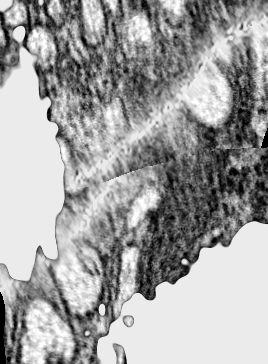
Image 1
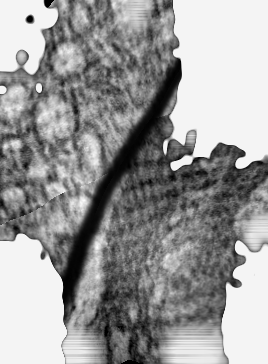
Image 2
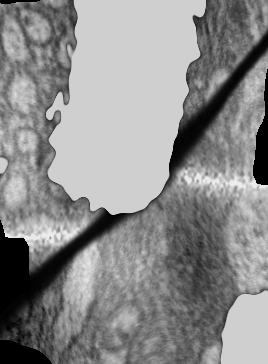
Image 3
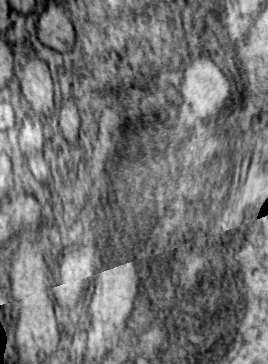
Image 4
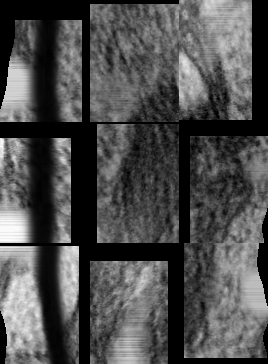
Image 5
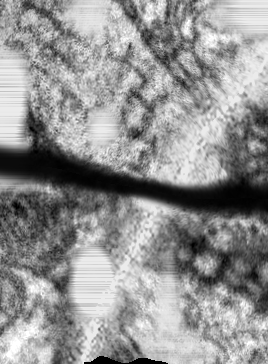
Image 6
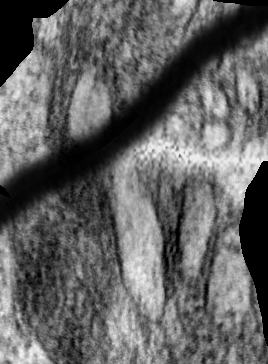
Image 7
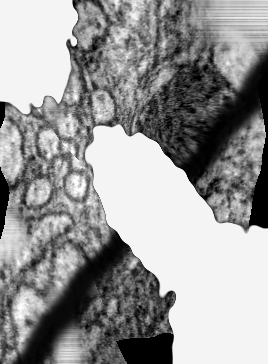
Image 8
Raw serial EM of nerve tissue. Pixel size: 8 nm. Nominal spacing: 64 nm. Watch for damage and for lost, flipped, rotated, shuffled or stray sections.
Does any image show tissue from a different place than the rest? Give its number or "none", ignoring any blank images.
6

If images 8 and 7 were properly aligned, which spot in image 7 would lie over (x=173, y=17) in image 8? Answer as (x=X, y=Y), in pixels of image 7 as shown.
(x=157, y=52)

